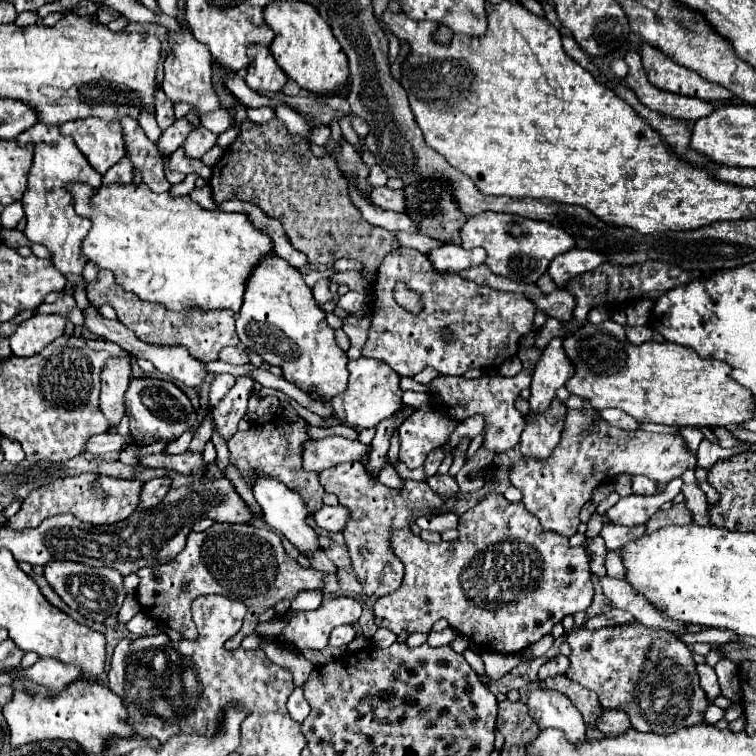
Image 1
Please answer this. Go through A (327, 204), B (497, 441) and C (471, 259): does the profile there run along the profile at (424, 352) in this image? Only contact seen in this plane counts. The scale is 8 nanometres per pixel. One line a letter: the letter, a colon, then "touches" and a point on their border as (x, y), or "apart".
A: touches (384, 257)
B: touches (451, 375)
C: touches (431, 263)

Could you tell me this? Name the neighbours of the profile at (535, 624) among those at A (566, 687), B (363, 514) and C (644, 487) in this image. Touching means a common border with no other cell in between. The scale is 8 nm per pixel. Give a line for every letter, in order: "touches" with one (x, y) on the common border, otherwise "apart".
A: apart
B: touches (397, 559)
C: apart

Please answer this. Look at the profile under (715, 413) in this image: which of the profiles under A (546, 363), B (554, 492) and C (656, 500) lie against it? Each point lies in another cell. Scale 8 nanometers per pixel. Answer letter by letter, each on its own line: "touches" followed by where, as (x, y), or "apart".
A: touches (569, 360)
B: touches (591, 405)
C: apart

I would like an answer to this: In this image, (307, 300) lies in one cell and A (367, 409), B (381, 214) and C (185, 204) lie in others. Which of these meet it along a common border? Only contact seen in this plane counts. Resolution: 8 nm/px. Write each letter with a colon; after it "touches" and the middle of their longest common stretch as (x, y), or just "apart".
A: touches (346, 384)
B: apart
C: touches (249, 279)

